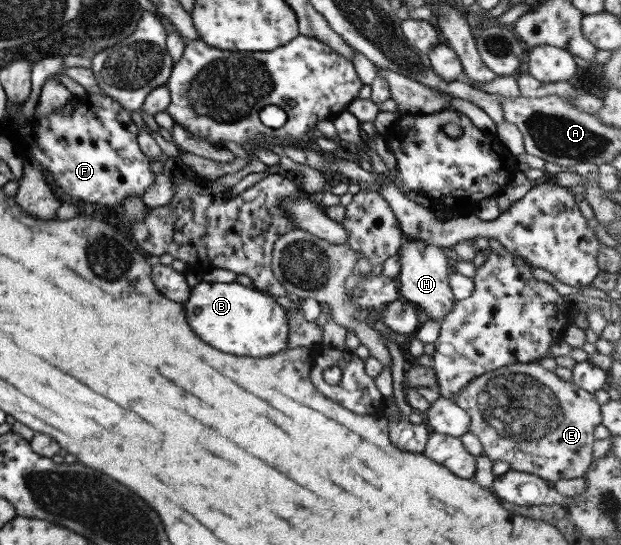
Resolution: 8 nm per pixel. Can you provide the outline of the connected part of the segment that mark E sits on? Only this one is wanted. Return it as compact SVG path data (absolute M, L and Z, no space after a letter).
M512 363L482 374L457 394L456 405L470 417L470 430L482 443L482 455L506 462L511 470L539 476L556 482L583 478L593 460L595 428L602 421L601 405L594 393L544 370L540 363Z

